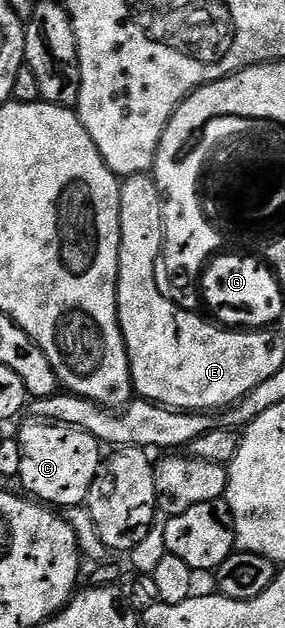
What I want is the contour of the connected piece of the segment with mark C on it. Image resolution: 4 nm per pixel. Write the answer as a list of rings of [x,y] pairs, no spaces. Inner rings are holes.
[[[28,421],[16,432],[19,449],[23,453],[23,465],[19,483],[26,487],[34,500],[54,509],[77,507],[86,502],[89,490],[103,462],[102,444],[91,433],[78,427],[64,427],[61,423]]]

